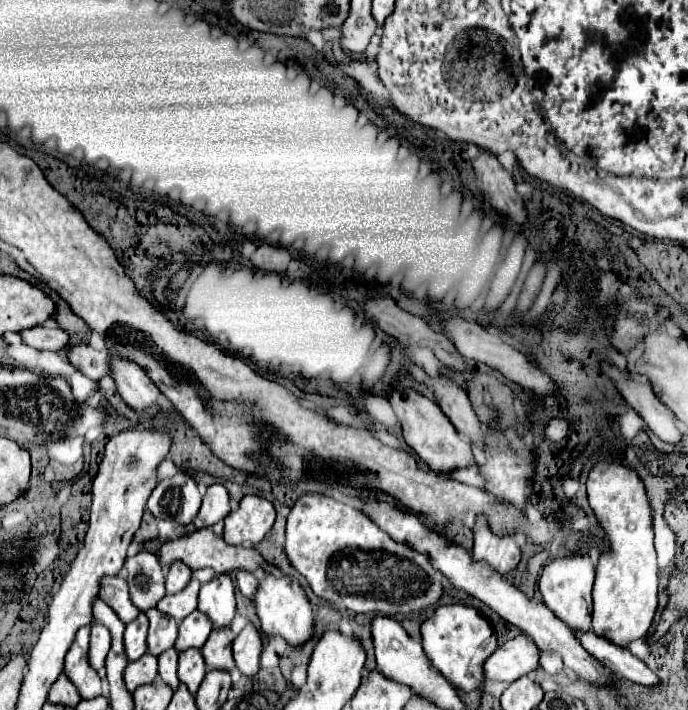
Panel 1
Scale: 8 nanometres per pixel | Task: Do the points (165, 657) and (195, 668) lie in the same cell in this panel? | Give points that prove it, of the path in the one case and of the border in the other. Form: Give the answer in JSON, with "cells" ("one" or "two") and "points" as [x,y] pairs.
{"cells":"two","points":[[179,652],[179,662],[177,667],[179,683]]}

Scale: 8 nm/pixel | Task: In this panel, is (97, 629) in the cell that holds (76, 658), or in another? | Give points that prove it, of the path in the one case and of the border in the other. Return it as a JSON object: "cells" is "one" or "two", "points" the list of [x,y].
{"cells":"two","points":[[90,625],[91,632],[89,635],[87,661],[97,671]]}

